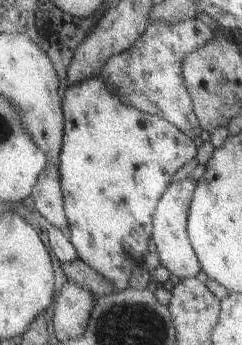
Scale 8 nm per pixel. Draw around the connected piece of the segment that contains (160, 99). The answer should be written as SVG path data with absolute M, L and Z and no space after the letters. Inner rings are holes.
M194 17L178 22L149 22L142 34L120 54L110 56L104 66L100 68L100 80L104 80L106 88L120 98L122 104L132 106L140 112L164 118L168 124L178 128L184 136L195 138L201 131L194 116L189 94L184 88L181 70L184 56L196 48L202 48L216 36L215 30L209 28L205 22Z

